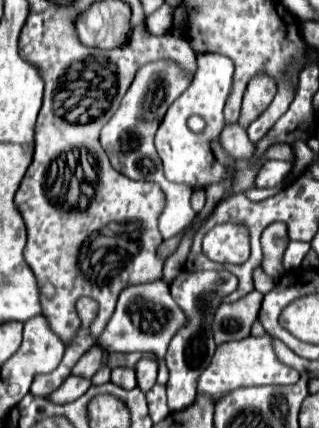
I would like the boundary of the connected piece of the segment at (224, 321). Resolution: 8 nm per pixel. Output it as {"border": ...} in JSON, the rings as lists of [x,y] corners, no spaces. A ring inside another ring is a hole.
{"border":[[[252,291],[248,297],[242,297],[236,303],[220,305],[212,321],[212,335],[216,345],[224,341],[248,337],[250,325],[258,317],[260,303],[262,303],[262,295],[258,291]]]}

